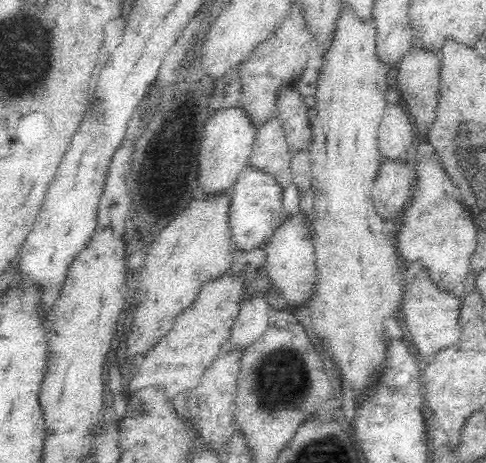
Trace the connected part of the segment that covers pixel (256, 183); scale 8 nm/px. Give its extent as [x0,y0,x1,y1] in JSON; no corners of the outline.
[228,165,282,257]

